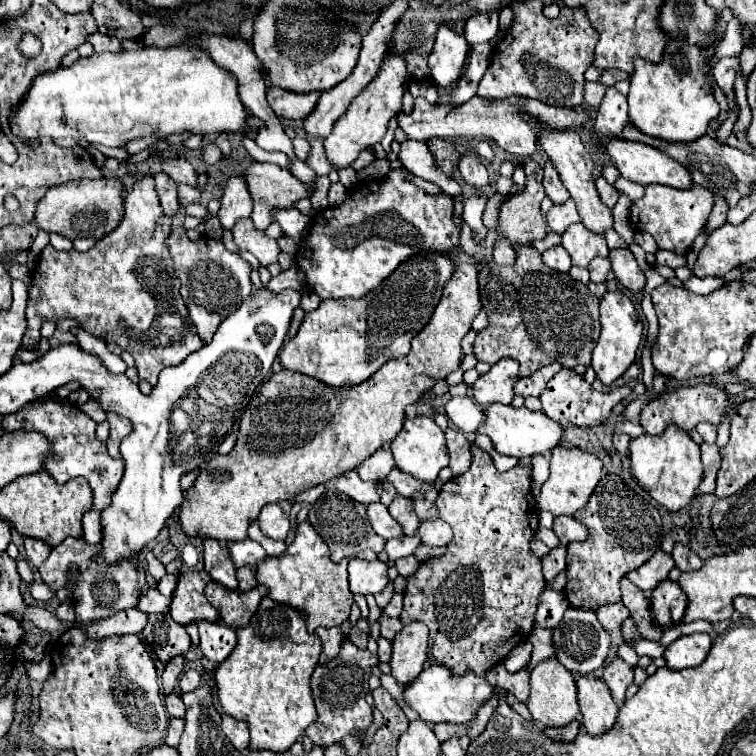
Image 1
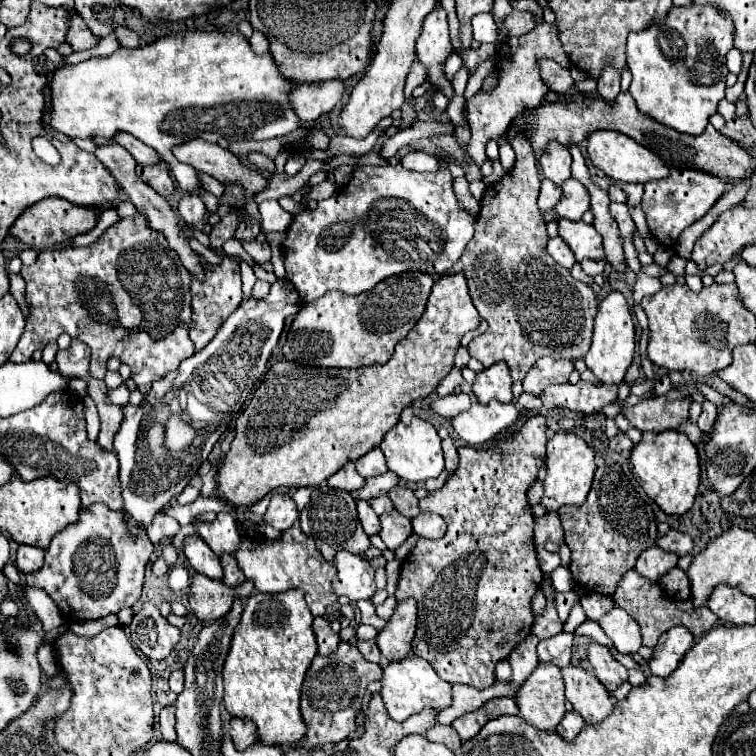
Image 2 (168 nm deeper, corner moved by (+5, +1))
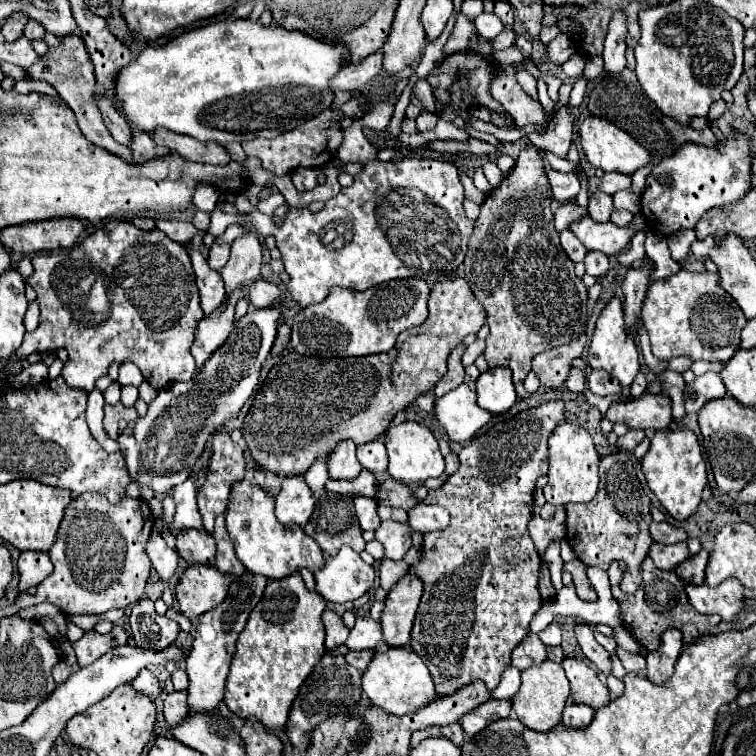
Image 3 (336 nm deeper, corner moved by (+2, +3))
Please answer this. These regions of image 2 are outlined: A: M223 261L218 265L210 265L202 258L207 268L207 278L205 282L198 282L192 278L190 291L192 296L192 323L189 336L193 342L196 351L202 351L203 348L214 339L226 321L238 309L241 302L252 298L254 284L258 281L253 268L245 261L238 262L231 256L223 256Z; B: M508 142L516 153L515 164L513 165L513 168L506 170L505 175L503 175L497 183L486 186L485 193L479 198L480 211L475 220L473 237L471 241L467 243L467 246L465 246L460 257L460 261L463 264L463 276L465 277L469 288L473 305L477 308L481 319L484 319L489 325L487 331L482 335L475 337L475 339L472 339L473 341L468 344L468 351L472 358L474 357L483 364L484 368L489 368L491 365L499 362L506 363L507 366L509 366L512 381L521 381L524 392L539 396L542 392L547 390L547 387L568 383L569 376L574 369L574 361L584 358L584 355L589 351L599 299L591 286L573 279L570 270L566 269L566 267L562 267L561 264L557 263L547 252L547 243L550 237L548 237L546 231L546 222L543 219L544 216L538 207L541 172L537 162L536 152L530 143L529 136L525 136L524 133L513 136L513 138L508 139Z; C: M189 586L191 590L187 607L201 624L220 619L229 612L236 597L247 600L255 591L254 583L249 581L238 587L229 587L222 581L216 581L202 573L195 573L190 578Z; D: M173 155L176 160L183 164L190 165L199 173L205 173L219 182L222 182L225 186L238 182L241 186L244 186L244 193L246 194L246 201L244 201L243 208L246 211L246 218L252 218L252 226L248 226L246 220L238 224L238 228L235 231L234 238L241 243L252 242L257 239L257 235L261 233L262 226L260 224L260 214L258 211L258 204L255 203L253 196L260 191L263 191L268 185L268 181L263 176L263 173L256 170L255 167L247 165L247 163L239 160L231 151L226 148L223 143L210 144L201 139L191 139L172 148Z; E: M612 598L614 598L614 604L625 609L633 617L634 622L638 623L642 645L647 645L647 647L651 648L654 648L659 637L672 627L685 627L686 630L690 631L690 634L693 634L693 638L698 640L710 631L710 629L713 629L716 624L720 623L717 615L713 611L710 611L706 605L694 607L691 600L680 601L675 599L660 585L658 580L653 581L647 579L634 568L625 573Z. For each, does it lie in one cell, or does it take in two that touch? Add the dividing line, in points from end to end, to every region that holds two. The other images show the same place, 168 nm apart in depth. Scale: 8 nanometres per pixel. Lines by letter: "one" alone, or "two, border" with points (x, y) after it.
A: two, border (239, 262), (240, 290), (244, 299)
B: two, border (573, 361), (566, 357), (541, 356), (528, 369), (522, 381)
C: one
D: one
E: one

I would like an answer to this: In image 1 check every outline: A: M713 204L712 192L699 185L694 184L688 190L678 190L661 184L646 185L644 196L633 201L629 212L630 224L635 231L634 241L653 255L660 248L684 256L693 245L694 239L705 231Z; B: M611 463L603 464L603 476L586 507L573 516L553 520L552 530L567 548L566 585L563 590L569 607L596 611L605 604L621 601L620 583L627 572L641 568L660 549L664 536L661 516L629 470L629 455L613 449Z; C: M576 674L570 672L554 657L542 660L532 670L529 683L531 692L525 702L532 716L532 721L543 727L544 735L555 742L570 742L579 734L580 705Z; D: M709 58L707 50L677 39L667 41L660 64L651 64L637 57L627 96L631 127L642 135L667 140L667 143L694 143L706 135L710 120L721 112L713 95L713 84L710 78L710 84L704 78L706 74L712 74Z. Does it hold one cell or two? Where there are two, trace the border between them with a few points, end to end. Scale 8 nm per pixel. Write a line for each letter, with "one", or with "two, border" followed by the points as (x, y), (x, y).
A: two, border (635, 232), (644, 231), (647, 233), (658, 248)
B: two, border (572, 517), (575, 517), (585, 525), (587, 537), (583, 541), (571, 541), (565, 547)
C: two, border (575, 720), (565, 725), (543, 727)
D: one

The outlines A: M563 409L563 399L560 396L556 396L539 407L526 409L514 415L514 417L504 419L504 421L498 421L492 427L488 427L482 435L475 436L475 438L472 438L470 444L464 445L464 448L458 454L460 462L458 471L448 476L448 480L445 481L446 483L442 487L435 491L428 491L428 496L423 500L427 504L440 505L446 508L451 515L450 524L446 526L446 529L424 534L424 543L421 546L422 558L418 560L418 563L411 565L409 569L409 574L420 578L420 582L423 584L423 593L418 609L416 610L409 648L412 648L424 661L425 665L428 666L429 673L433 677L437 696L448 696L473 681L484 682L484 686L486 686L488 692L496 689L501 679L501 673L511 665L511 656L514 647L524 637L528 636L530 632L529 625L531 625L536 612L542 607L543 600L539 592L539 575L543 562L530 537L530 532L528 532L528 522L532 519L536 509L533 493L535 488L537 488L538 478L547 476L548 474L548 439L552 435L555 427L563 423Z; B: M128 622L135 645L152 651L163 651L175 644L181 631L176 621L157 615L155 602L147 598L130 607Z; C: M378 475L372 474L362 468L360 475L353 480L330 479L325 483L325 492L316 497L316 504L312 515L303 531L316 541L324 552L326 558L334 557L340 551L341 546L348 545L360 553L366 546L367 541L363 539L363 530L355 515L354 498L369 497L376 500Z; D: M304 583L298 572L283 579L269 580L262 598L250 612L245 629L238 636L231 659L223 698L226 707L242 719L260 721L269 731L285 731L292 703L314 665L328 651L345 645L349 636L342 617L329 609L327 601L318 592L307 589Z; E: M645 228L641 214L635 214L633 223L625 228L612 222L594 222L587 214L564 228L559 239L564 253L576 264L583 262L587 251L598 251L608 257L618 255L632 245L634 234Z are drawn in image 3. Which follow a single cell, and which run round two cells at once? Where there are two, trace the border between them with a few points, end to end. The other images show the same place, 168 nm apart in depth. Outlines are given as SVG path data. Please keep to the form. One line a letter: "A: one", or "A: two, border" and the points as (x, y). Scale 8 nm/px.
A: one
B: one
C: two, border (325, 490), (337, 492), (341, 495), (346, 494), (353, 498)
D: two, border (327, 608), (321, 613), (320, 618), (324, 627), (324, 645), (327, 651)
E: two, border (569, 228), (578, 239), (587, 250)

